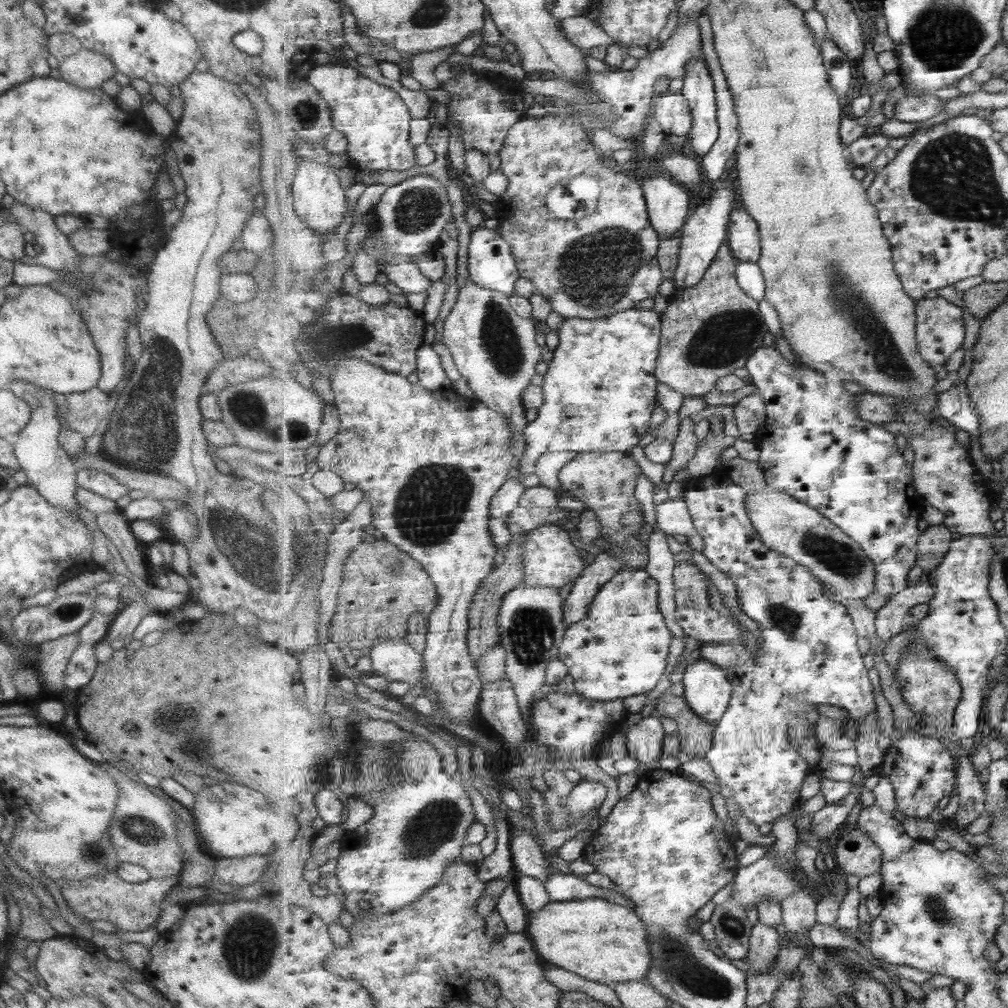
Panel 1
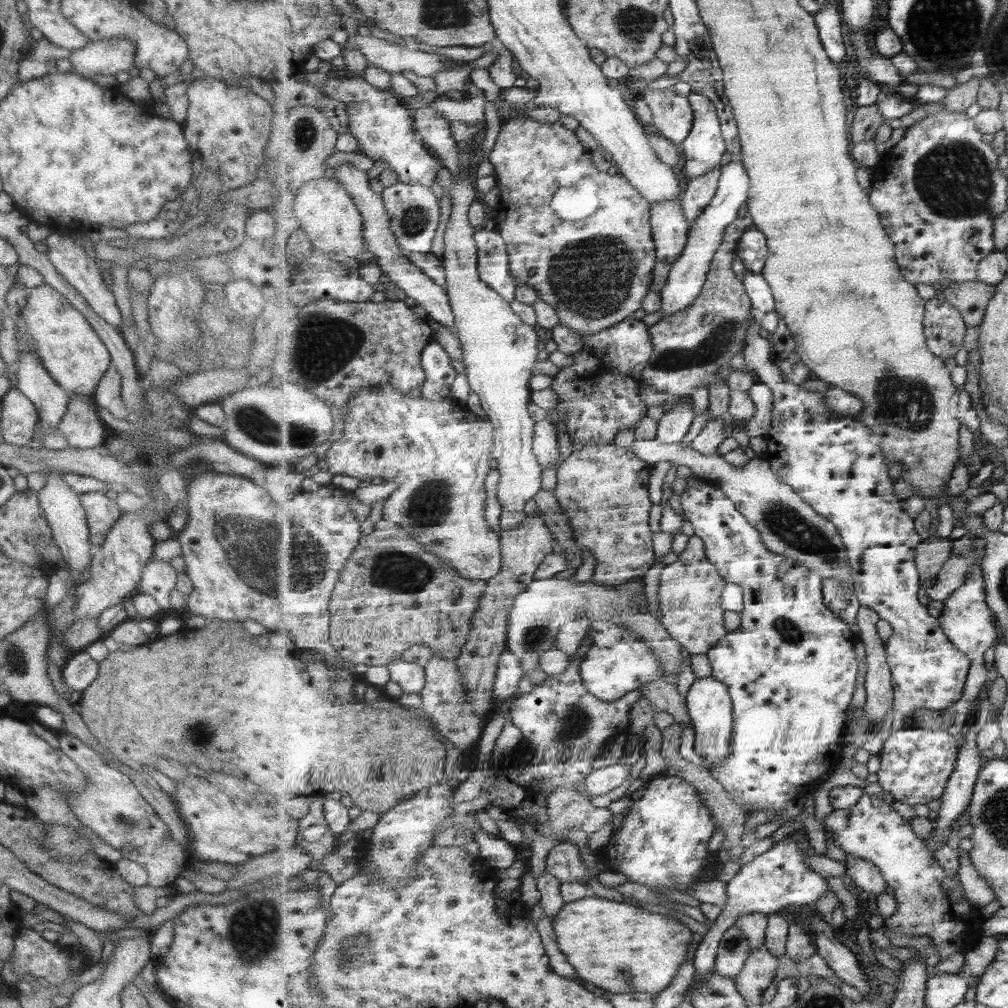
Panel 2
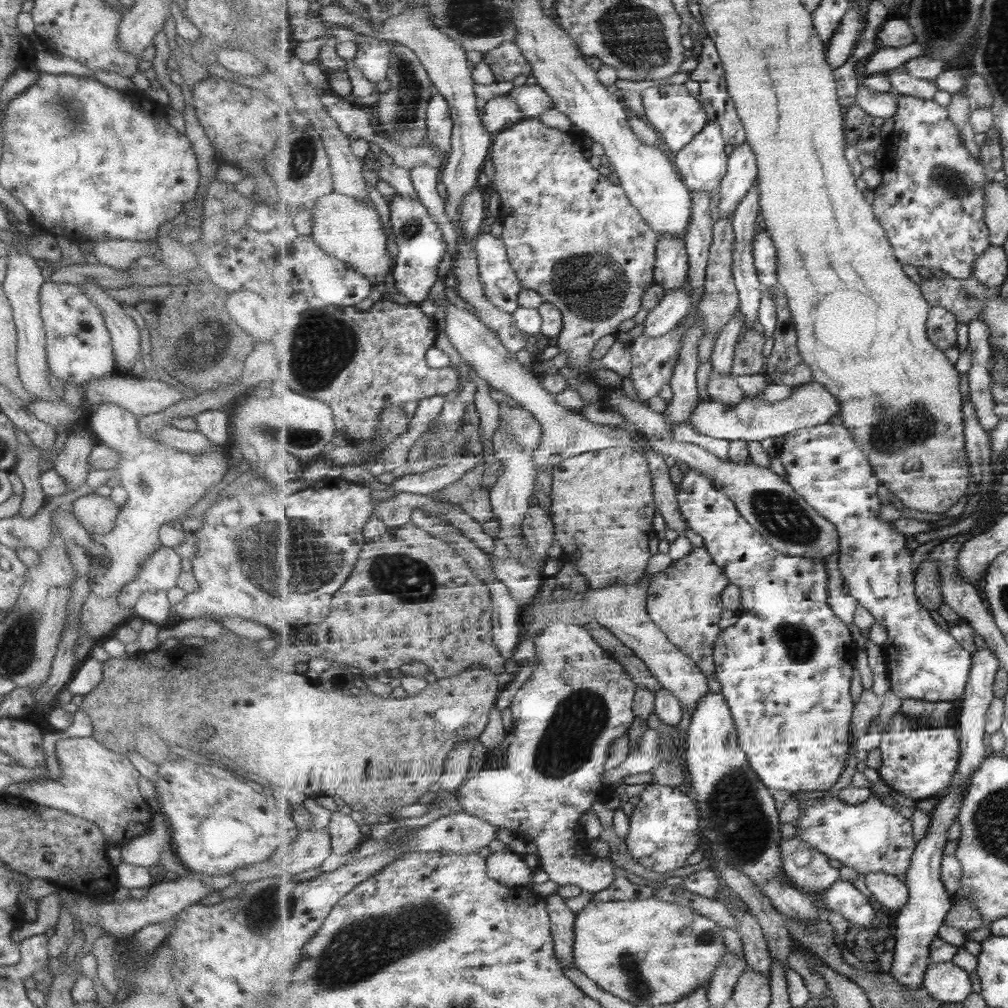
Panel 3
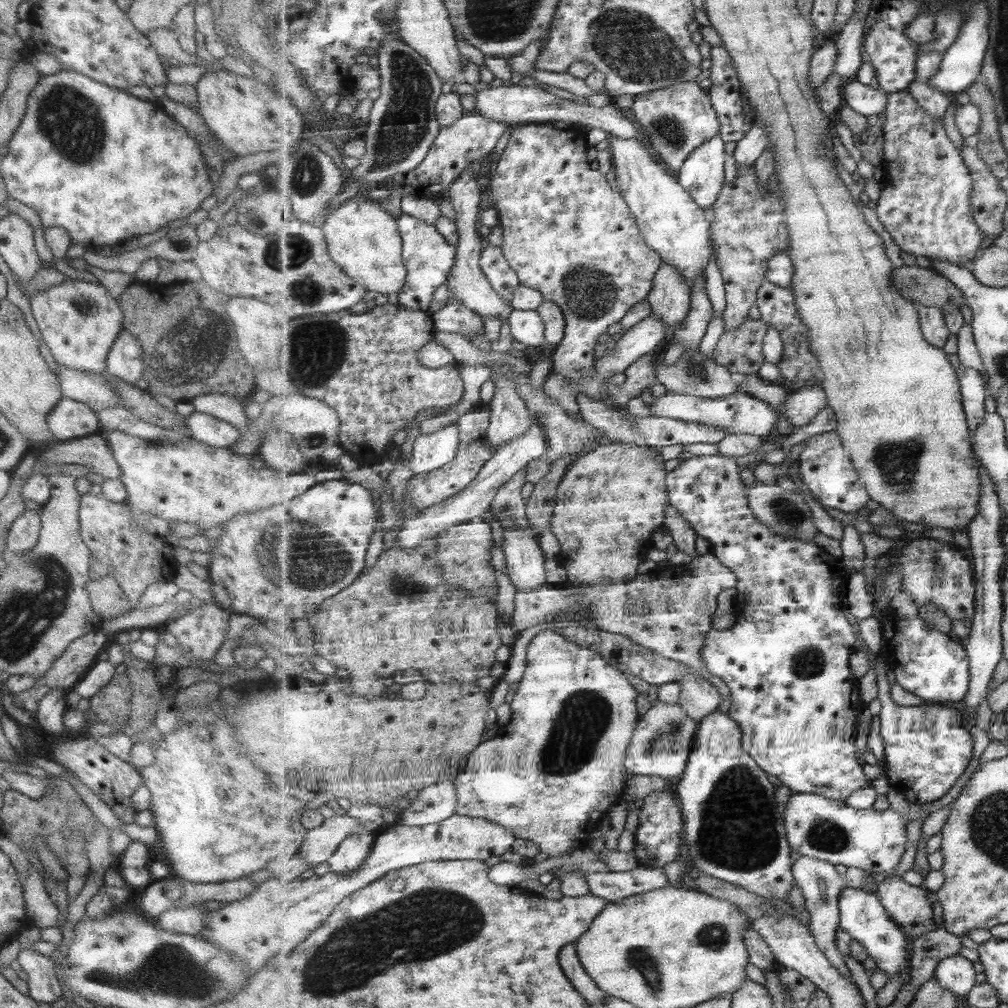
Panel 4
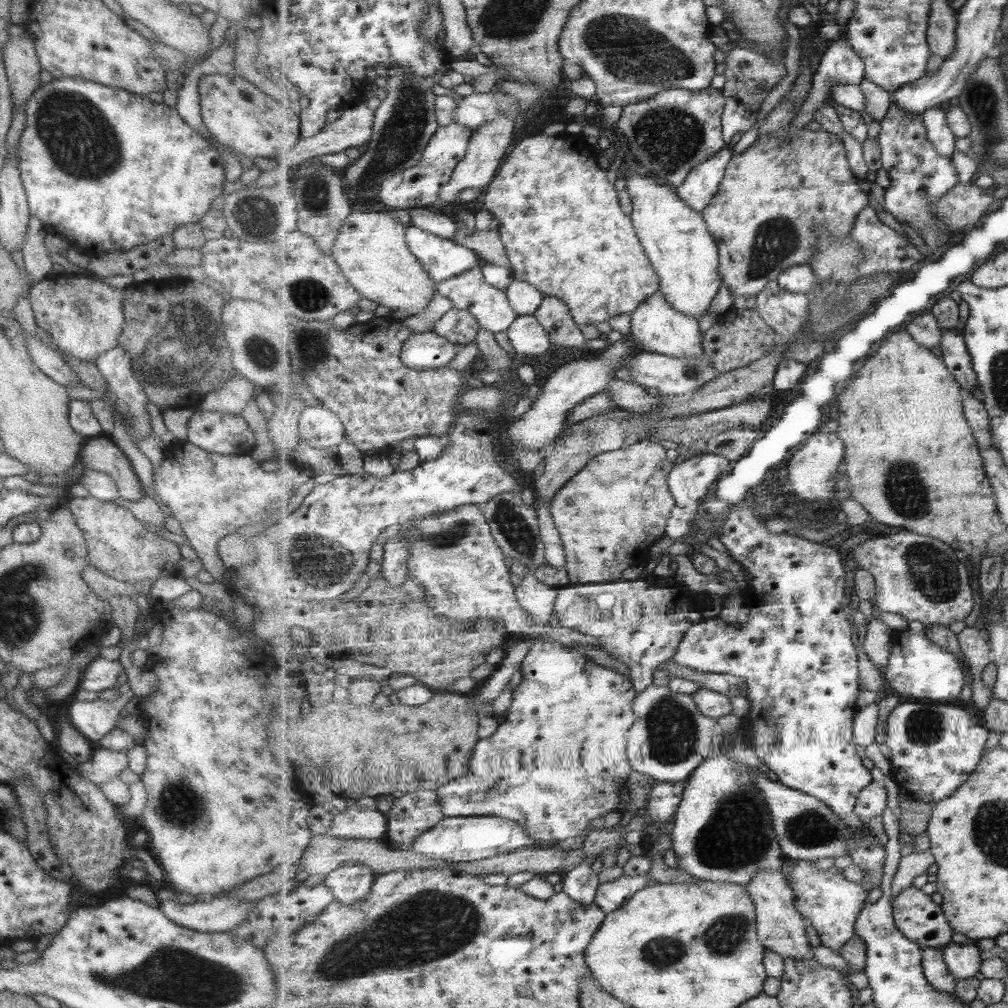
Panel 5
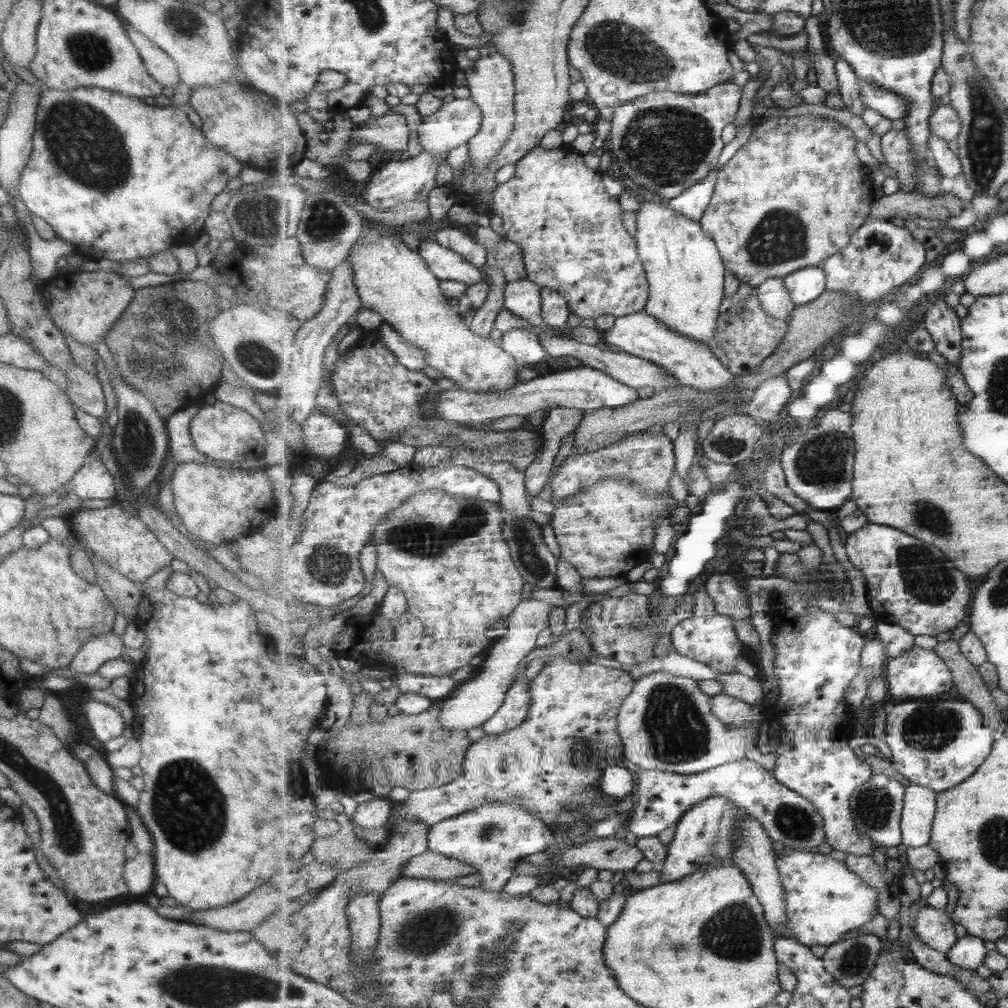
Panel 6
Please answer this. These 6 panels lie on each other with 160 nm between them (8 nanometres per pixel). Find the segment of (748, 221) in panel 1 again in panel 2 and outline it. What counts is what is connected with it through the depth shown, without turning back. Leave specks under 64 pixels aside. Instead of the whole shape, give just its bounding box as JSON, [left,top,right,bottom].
[737,225,769,273]

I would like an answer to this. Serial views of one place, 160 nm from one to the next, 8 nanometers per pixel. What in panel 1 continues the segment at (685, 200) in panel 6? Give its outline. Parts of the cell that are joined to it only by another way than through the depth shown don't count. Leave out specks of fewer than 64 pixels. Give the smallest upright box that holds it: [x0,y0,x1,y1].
[681,58,720,158]

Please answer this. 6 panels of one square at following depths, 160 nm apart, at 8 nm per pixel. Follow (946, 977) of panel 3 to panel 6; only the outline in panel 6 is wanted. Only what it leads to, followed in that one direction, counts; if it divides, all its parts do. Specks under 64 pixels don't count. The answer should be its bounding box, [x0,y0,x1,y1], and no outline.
[946,934,987,970]

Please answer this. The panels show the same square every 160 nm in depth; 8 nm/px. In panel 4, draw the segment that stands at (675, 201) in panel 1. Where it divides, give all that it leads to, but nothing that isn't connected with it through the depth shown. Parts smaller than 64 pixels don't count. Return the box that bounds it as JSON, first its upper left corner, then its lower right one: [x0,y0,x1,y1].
[647,263,692,342]

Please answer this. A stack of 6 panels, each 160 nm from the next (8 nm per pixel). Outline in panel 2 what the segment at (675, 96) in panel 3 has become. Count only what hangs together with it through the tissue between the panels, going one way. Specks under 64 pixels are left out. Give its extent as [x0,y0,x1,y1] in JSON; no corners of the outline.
[640,87,695,145]

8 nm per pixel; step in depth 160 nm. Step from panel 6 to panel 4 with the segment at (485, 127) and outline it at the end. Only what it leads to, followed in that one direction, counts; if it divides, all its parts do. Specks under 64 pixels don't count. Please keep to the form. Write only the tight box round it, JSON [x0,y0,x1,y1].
[446,162,513,322]

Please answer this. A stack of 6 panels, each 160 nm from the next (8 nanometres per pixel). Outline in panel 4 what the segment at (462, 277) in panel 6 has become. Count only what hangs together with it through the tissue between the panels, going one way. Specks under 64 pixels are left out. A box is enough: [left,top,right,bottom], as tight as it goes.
[398,213,458,311]

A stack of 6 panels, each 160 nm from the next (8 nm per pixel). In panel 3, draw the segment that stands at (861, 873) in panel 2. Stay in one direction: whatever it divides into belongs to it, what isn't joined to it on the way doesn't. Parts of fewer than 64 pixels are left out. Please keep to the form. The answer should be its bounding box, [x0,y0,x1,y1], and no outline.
[864,871,911,916]

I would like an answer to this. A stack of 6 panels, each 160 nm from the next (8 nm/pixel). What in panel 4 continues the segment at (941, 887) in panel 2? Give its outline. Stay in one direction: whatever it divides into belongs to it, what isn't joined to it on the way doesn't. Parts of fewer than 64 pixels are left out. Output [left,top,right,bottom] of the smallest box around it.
[783,793,909,877]

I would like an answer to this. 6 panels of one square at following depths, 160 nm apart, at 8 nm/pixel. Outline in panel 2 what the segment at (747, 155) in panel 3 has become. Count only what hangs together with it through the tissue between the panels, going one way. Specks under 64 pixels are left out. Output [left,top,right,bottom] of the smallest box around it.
[660,156,751,316]

